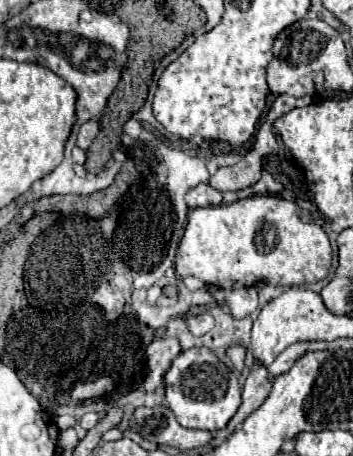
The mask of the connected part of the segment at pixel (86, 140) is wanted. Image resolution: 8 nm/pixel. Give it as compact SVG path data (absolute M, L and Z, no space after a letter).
M87 121L85 125L81 125L79 135L77 135L77 147L87 151L91 147L91 143L95 141L97 133L99 133L99 125L95 121Z

